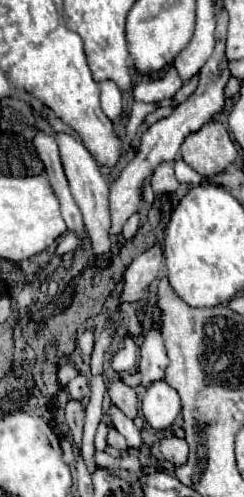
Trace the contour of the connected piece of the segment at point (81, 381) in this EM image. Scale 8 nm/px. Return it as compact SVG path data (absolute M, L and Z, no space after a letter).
M79 371L77 373L77 377L73 377L71 381L69 381L69 385L67 385L67 391L69 391L69 395L71 397L79 397L79 399L87 399L89 397L89 377L83 373L83 371Z

